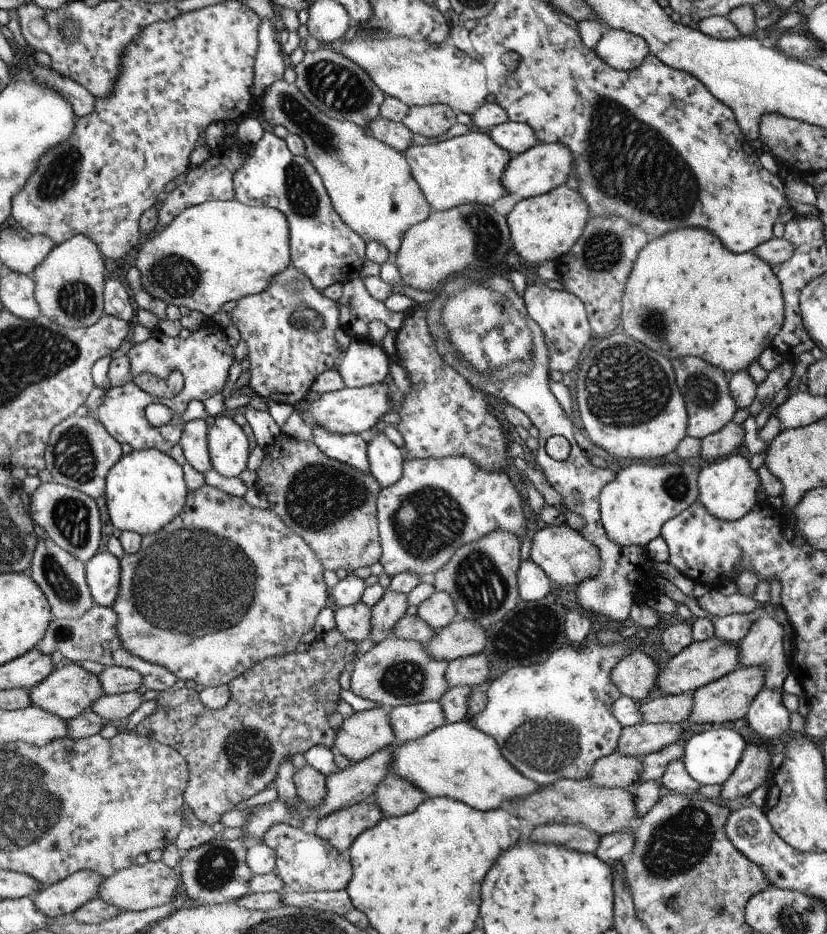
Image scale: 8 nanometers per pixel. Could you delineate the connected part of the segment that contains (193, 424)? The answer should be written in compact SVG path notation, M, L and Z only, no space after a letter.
M202 418L186 422L179 440L187 463L203 475L213 468L207 441L209 422Z

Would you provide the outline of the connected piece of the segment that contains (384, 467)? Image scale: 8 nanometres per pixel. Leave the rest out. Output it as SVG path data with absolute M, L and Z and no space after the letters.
M384 430L378 431L368 443L368 455L370 473L383 488L388 488L402 476L404 454L384 434Z

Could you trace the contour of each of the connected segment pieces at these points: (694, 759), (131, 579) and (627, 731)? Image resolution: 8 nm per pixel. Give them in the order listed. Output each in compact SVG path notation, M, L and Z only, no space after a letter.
M713 725L710 730L698 732L686 742L684 756L681 759L686 766L686 772L700 785L724 784L736 770L747 744L742 734L736 730Z
M204 484L196 491L190 490L182 512L161 528L158 532L141 537L140 548L135 553L125 553L121 561L121 594L117 596L117 603L112 610L118 616L116 622L116 634L122 642L122 646L134 654L152 664L158 664L162 668L168 668L176 678L180 680L194 680L203 687L216 685L228 685L240 675L252 671L258 663L274 656L289 655L296 650L296 644L300 642L300 636L304 632L314 630L314 618L328 602L328 588L324 584L324 570L322 562L313 548L302 540L293 529L282 520L274 510L253 507L244 497L232 496L216 487Z
M642 723L623 726L616 751L622 756L638 756L642 759L646 755L678 742L682 733L682 724L676 723Z

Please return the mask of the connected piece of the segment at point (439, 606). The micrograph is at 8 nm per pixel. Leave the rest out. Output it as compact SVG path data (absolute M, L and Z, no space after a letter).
M436 591L428 600L418 605L417 615L438 631L458 618L458 610L448 592Z

